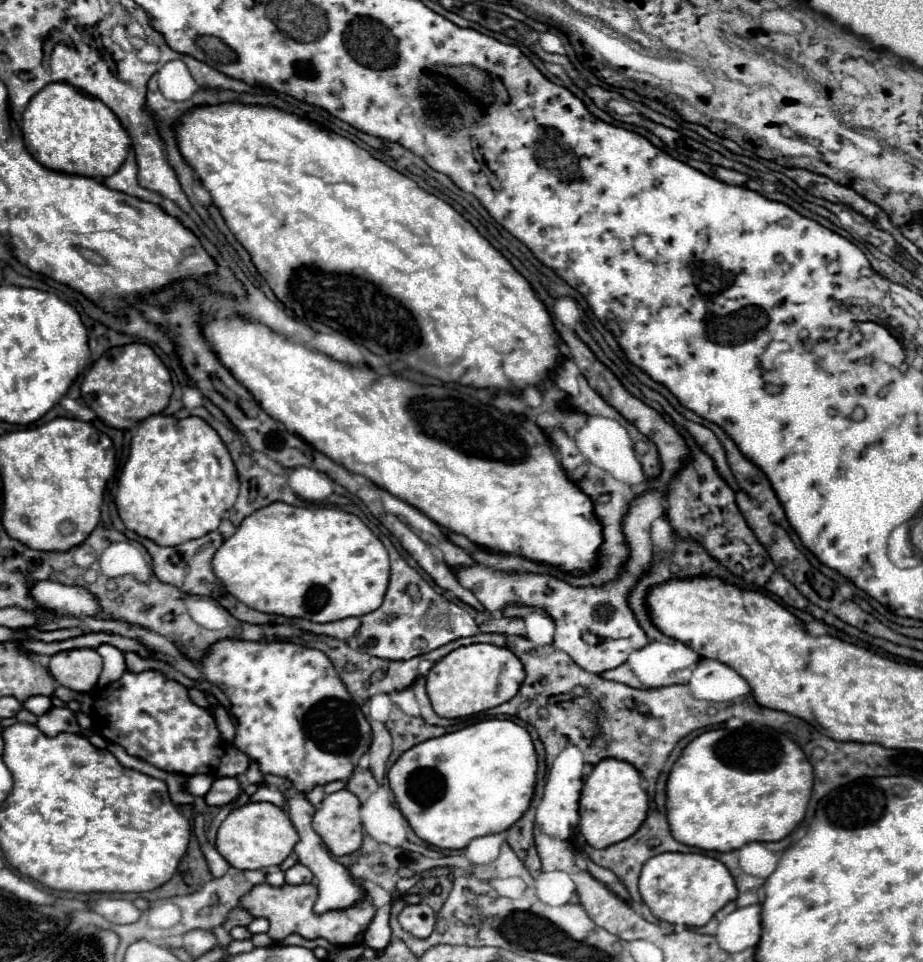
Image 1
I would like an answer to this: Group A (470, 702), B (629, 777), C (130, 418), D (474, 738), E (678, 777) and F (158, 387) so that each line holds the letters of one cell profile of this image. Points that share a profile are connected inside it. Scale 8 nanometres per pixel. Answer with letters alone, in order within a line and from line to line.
A
B
C F
D
E

